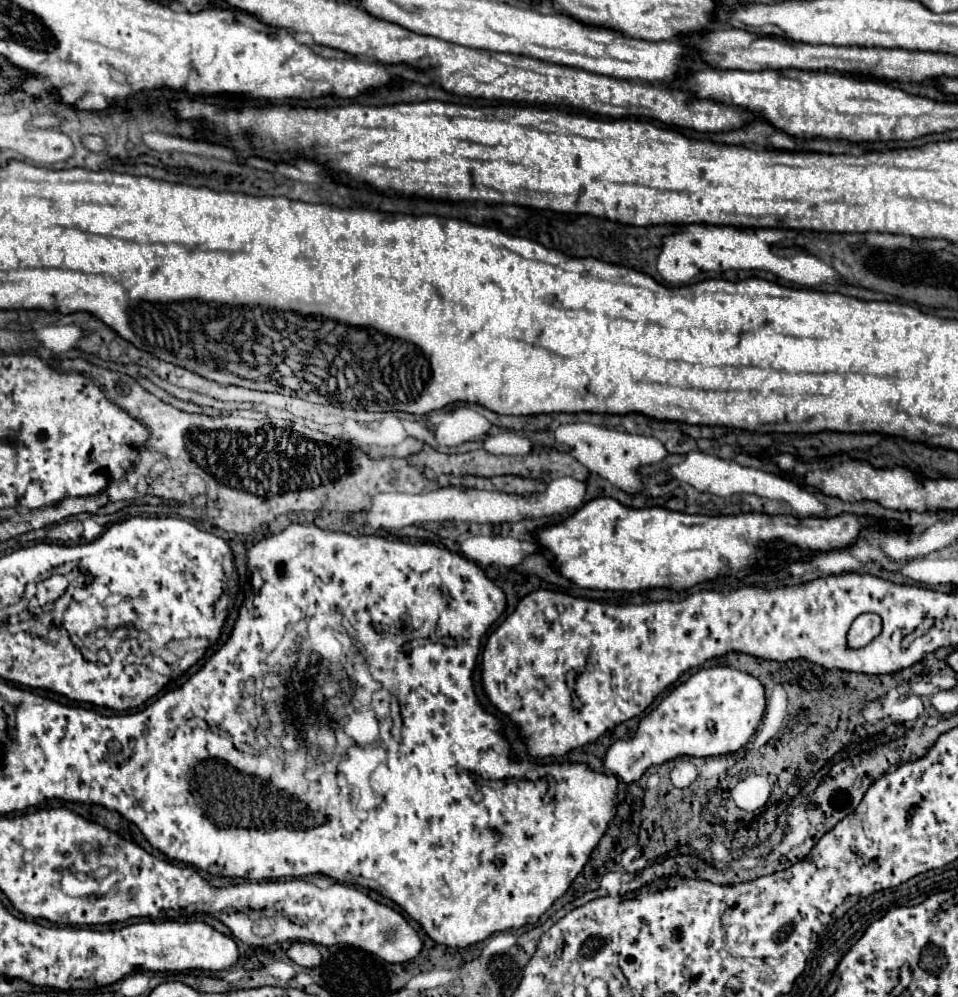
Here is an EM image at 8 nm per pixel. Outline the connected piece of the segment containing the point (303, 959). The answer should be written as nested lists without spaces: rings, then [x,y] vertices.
[[[293,943],[286,954],[301,967],[317,967],[321,963],[321,953],[313,943]]]

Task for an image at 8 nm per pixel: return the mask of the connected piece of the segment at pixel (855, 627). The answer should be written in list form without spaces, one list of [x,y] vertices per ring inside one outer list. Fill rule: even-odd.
[[[875,613],[859,615],[849,629],[849,647],[861,649],[881,633],[881,617]]]

